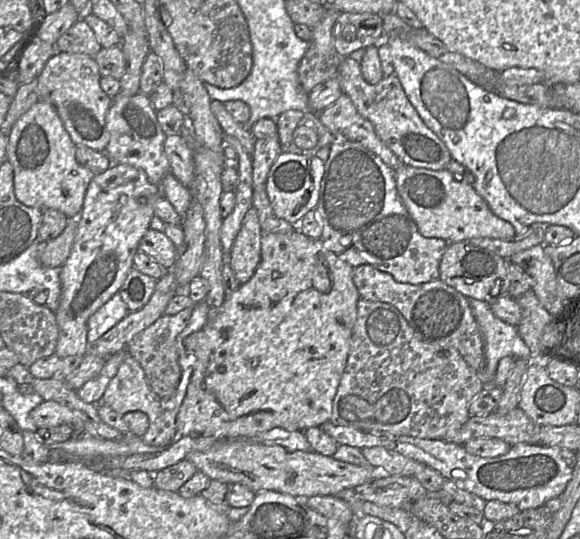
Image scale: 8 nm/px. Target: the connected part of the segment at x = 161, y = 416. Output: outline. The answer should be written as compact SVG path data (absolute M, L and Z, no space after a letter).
M206 301L196 303L193 306L188 326L176 338L181 378L173 396L162 398L157 395L148 384L144 370L139 362L128 355L121 363L116 375L109 382L101 398L100 403L110 407L120 415L124 415L131 411L141 411L145 413L149 418L149 427L141 438L148 445L164 449L176 438L177 414L186 396L196 361L194 351L186 348L184 340L195 332L201 330L206 324L208 318L209 309Z

